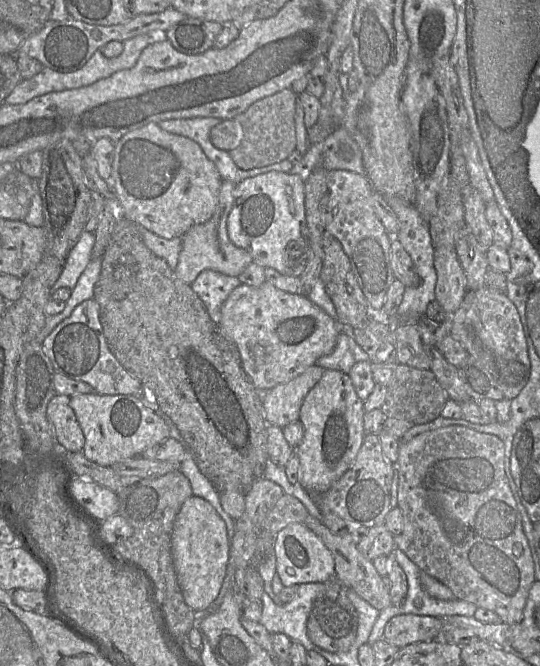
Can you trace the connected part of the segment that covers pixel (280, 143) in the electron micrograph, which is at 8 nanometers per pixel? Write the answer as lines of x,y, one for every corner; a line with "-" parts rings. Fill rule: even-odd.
290,88
257,100
234,117
239,124
238,145
228,151
242,170
251,170
286,160
296,149
295,112
297,95

